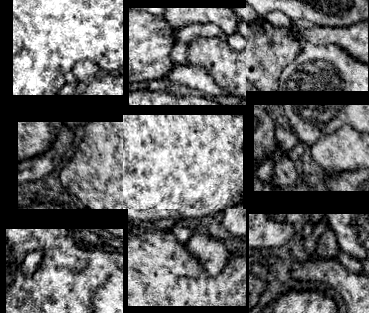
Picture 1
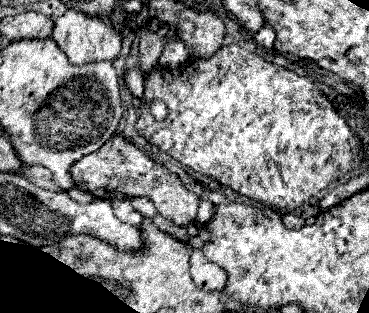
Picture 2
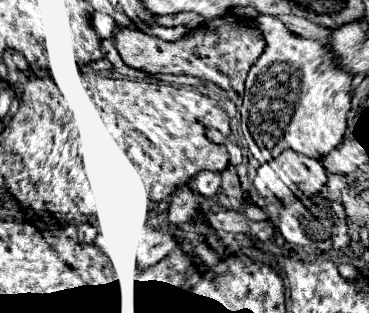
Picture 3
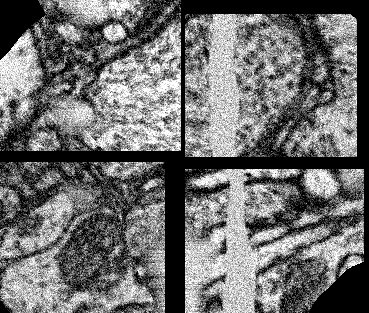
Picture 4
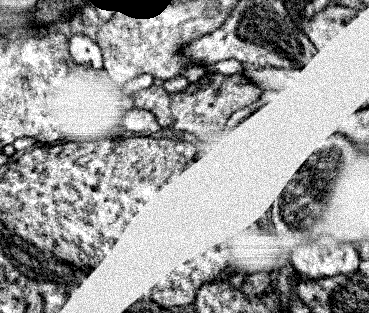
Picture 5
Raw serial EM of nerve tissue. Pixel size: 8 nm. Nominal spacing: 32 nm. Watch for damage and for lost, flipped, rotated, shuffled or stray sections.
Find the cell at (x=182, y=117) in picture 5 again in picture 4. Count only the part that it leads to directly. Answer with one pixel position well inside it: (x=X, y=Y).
(x=154, y=220)

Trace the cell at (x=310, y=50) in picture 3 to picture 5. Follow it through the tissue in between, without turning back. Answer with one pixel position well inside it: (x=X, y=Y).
(x=317, y=188)

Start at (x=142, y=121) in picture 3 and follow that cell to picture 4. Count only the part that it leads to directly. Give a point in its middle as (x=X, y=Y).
(x=197, y=92)

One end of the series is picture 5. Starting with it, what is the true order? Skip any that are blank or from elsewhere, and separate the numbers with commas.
5, 1, 2, 3, 4

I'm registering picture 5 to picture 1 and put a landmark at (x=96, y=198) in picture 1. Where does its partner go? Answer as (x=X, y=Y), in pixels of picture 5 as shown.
(x=20, y=219)

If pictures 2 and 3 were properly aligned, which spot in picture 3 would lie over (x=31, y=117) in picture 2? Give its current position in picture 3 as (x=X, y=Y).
(x=304, y=88)

